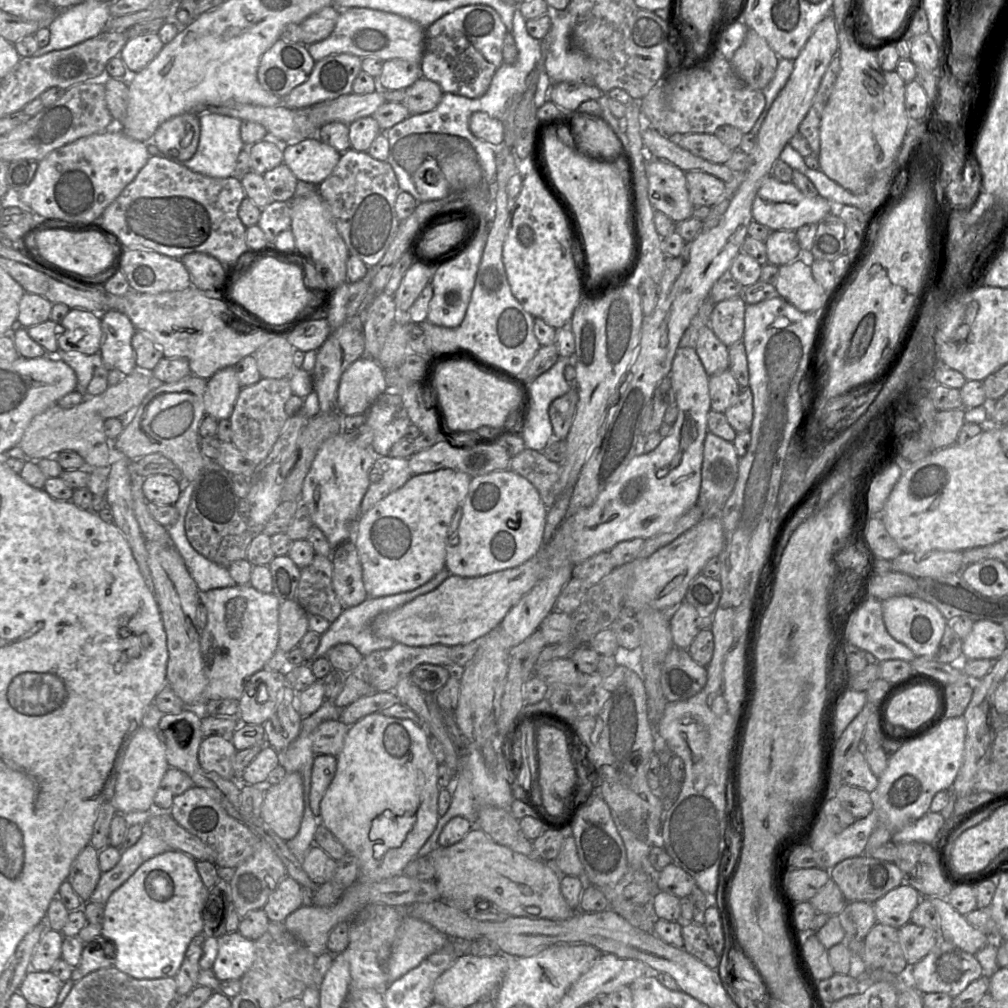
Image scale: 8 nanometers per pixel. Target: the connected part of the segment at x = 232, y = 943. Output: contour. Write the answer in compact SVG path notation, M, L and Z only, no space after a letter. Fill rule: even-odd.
M238 931L226 933L218 939L218 953L212 971L220 982L239 980L255 960L255 941L243 937Z

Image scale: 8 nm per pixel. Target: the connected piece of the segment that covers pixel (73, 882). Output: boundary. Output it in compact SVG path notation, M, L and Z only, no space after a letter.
M91 844L87 845L70 868L67 882L83 903L89 902L102 874L99 868L98 853L99 851Z

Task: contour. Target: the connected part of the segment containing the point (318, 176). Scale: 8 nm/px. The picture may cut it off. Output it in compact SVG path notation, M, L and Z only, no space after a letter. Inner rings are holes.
M316 137L283 146L283 163L299 182L320 185L339 162L341 153Z

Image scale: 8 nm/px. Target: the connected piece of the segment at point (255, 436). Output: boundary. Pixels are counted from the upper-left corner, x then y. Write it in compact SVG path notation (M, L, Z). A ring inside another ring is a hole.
M288 377L281 379L261 378L257 383L242 387L229 418L231 443L253 464L261 463L271 452L288 419L285 404L292 396Z

